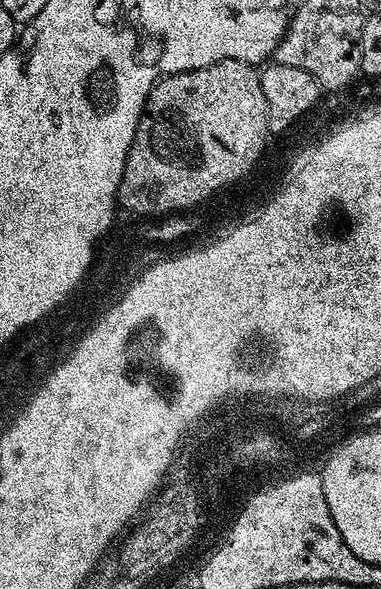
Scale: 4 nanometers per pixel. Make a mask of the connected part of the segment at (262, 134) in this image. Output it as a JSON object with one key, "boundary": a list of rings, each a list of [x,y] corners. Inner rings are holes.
{"boundary":[[[221,59],[209,67],[201,67],[193,71],[184,73],[174,73],[168,77],[161,77],[151,88],[151,93],[147,97],[147,102],[143,108],[141,119],[137,123],[137,131],[133,135],[133,143],[127,152],[125,159],[125,171],[121,175],[119,184],[118,204],[123,205],[131,213],[136,213],[139,217],[153,217],[159,219],[164,215],[186,213],[190,210],[198,210],[202,201],[210,199],[214,193],[219,193],[222,189],[227,189],[230,185],[238,183],[242,177],[247,177],[255,169],[255,164],[263,157],[263,148],[267,145],[269,130],[267,128],[267,108],[265,107],[265,95],[261,92],[260,70],[253,65],[246,65],[237,59]]]}

